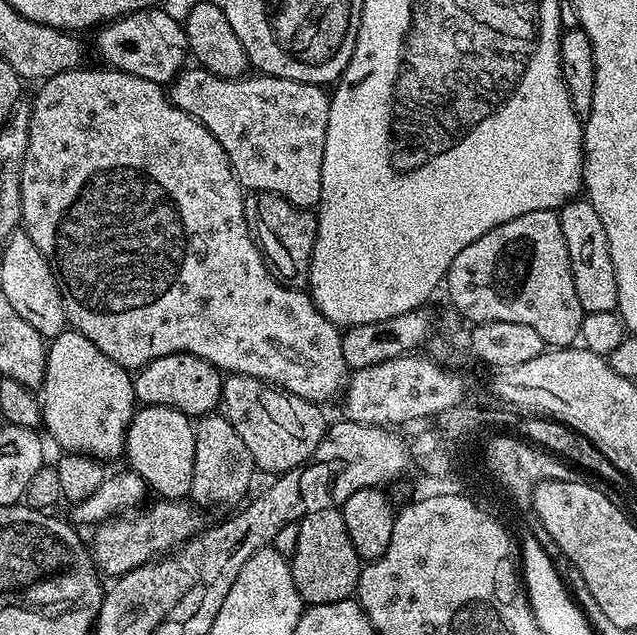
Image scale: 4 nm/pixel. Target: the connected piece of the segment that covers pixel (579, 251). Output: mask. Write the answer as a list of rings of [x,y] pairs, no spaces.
[[[586,198],[572,200],[558,209],[561,234],[565,234],[565,246],[569,250],[569,262],[573,274],[573,290],[577,290],[577,302],[581,302],[584,313],[614,312],[617,302],[617,274],[609,254],[609,238],[605,238],[605,226],[597,218],[591,201]]]

